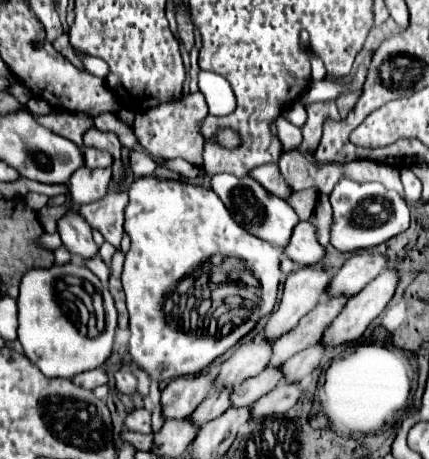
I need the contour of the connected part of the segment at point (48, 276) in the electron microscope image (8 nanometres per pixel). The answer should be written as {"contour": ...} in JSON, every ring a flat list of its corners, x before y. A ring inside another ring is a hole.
{"contour":[[69,262,63,266,55,264,51,268,29,270,21,280,21,294,17,298,17,304,19,304,19,342,23,346,25,356,33,364,37,364,37,368,45,376,49,376,49,378,53,378,53,376,73,378,85,370,99,368,111,356,113,336,115,336,115,328,117,328,117,310,115,310,115,304,113,304,109,290,101,284,99,278,95,278,95,274,89,268],[61,276,77,276,83,280,91,280,91,284,95,284,97,292,103,296,105,330,97,338,81,336,78,327,62,308,59,308,59,304,55,300,55,282]]}

